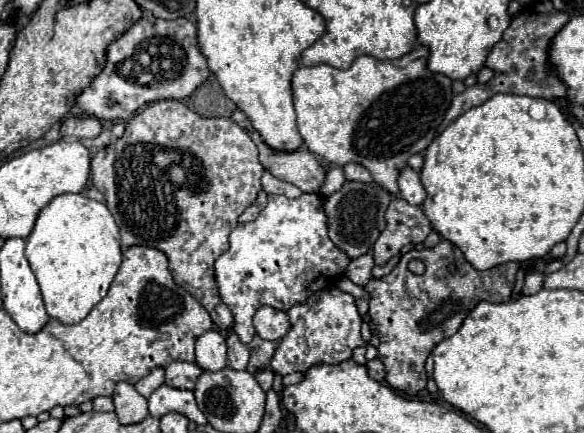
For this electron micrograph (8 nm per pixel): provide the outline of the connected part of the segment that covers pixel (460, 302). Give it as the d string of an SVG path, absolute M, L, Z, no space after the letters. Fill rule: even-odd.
M442 239L432 249L414 249L402 255L390 275L382 279L370 279L366 285L366 291L372 297L368 315L378 329L378 357L386 367L386 383L408 397L414 397L418 391L422 391L426 387L424 361L434 345L438 345L446 337L452 337L458 331L474 303L508 301L512 297L518 269L526 269L532 263L534 261L502 263L488 271L478 271L464 259L462 251L456 245ZM406 259L422 259L426 265L426 273L410 273L406 267ZM450 265L456 267L454 273L450 273Z

